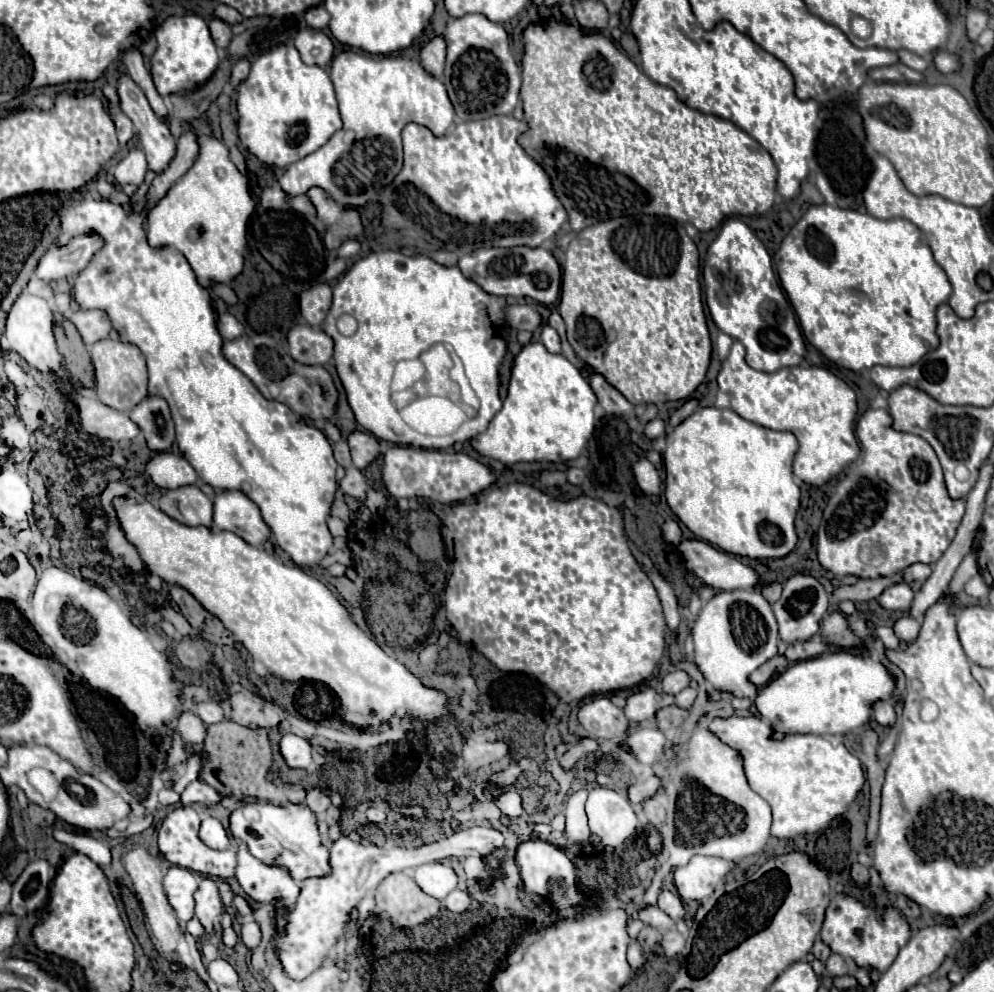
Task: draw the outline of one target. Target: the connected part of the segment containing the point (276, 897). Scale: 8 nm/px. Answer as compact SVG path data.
M242 841L238 843L238 865L236 865L236 879L240 883L240 887L246 891L246 895L256 901L256 903L274 903L276 909L276 929L280 933L286 931L286 913L290 913L290 909L294 909L294 901L298 901L298 893L300 893L300 883L296 883L290 873L286 873L286 869L278 867L278 865L264 865L262 861L258 861L254 855L250 855L250 851L246 849L246 845L242 845Z

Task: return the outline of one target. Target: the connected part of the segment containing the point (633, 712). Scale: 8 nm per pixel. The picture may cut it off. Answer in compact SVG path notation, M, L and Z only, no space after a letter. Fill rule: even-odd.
M646 689L646 691L634 693L628 699L624 713L632 723L638 723L638 725L654 723L658 709L664 709L666 705L672 705L672 703L674 703L674 697L664 695L664 693L656 693L654 689Z

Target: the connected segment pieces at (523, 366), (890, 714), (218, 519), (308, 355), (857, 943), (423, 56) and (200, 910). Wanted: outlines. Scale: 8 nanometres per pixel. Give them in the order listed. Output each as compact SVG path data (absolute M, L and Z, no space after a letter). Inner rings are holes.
M530 341L522 347L522 351L514 357L512 363L512 375L508 383L508 395L504 399L502 409L494 415L492 423L484 433L478 433L472 439L472 447L482 455L496 461L502 461L506 465L518 463L518 461L572 461L580 455L586 441L590 439L594 431L594 405L596 405L596 393L588 385L588 381L580 375L580 371L564 357L546 351L546 347L540 341Z
M878 701L878 703L874 705L874 719L876 719L882 727L894 727L894 723L896 723L896 711L894 711L892 703Z
M220 491L214 495L212 503L216 529L232 531L246 543L272 551L268 541L270 527L264 523L260 509L242 491Z
M296 325L288 333L290 355L304 365L326 365L332 359L332 339L310 325Z
M838 893L826 909L820 937L826 945L830 945L834 953L852 959L860 967L874 967L884 973L896 959L898 949L910 939L910 925L898 909L888 907L884 911L884 921L878 921L872 907L864 907L856 897ZM856 931L860 931L860 935L856 935Z
M434 37L420 51L420 65L432 77L442 77L442 73L444 73L444 59L446 59L446 41L442 37Z
M202 877L200 887L194 893L194 899L196 899L196 917L200 919L200 923L210 933L212 925L214 925L214 919L224 913L216 881L210 879L210 877Z

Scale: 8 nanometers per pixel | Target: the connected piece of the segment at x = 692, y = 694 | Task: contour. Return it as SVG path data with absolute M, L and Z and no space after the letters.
M694 687L682 689L682 691L676 695L676 705L682 707L682 709L690 709L692 703L694 703L694 699L696 699L696 693L698 693L698 691L696 691Z

